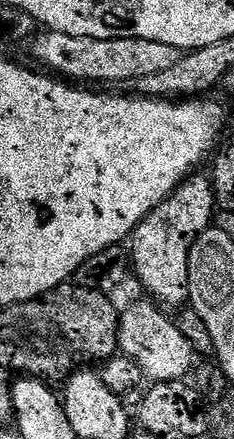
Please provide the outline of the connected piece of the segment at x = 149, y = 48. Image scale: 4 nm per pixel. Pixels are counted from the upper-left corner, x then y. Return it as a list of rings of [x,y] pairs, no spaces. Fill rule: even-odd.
[[[50,30],[36,35],[33,47],[35,47],[35,56],[44,64],[44,66],[42,65],[44,69],[50,70],[71,82],[92,80],[95,83],[92,85],[95,86],[123,84],[126,80],[138,82],[153,74],[161,74],[161,70],[169,70],[169,66],[178,62],[181,55],[180,49],[170,48],[157,42],[145,42],[133,38],[109,38],[108,40],[77,38]]]

